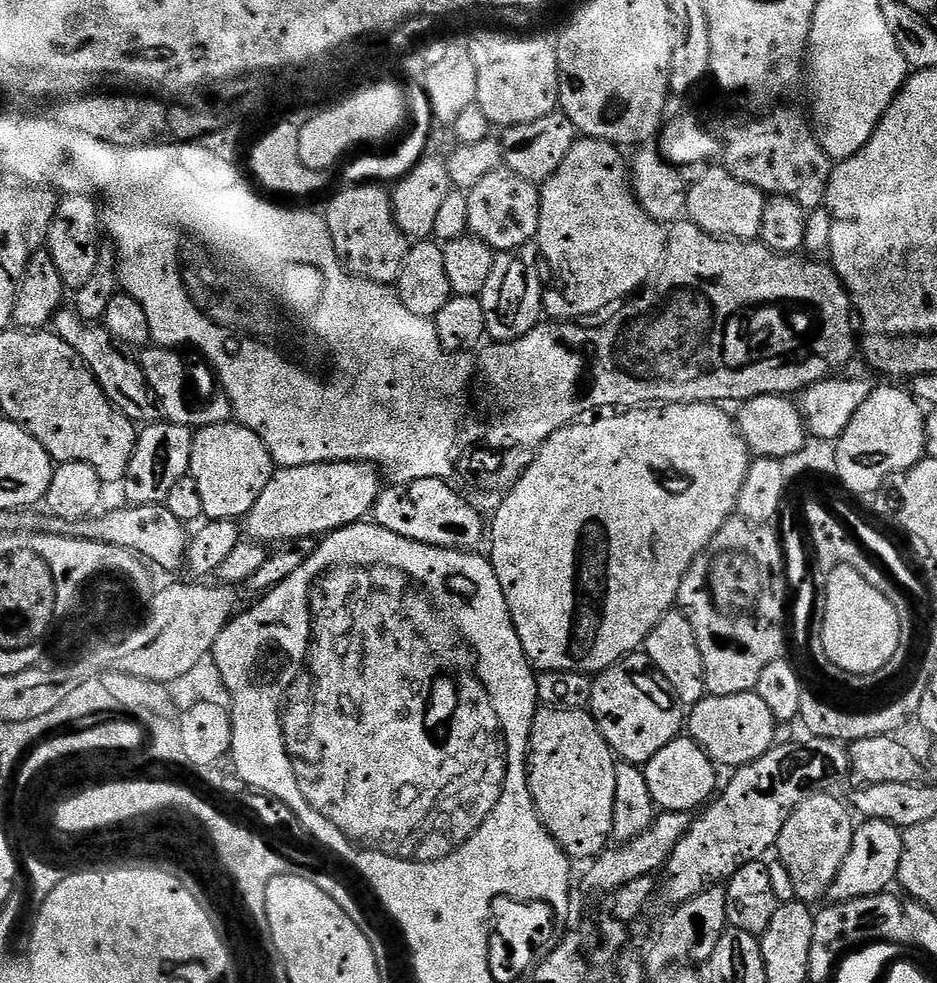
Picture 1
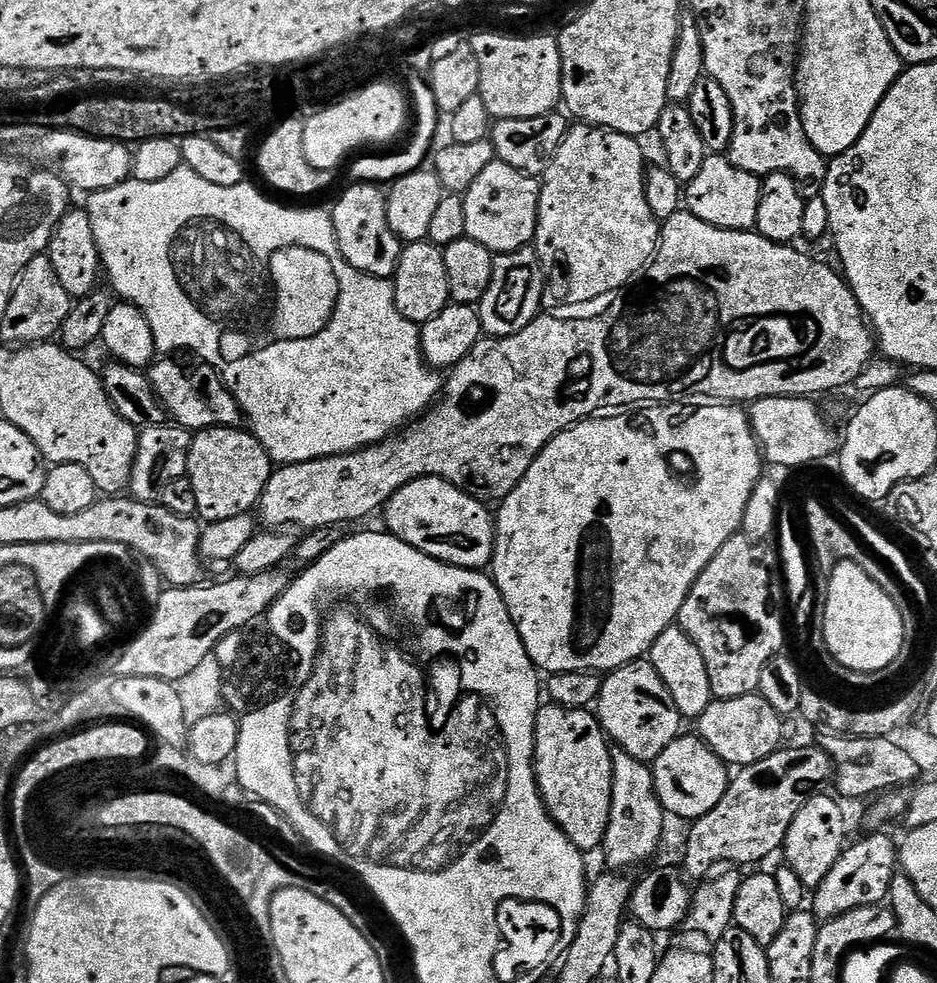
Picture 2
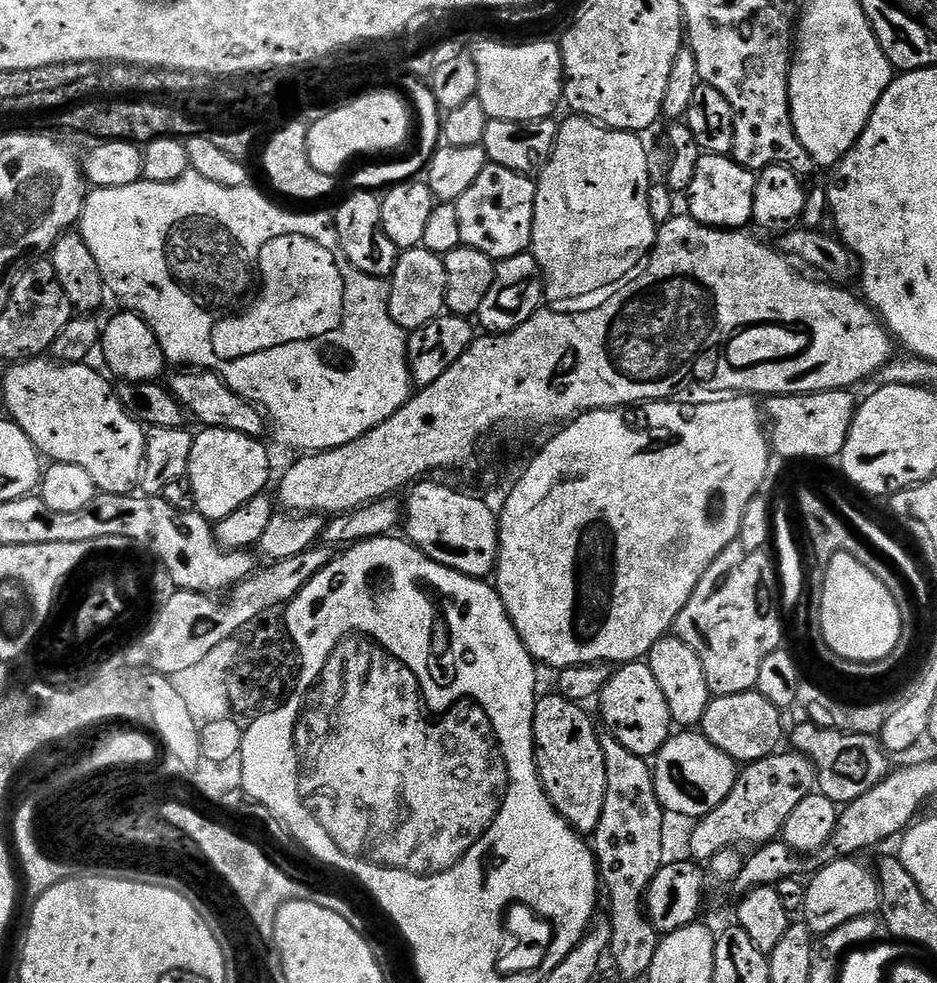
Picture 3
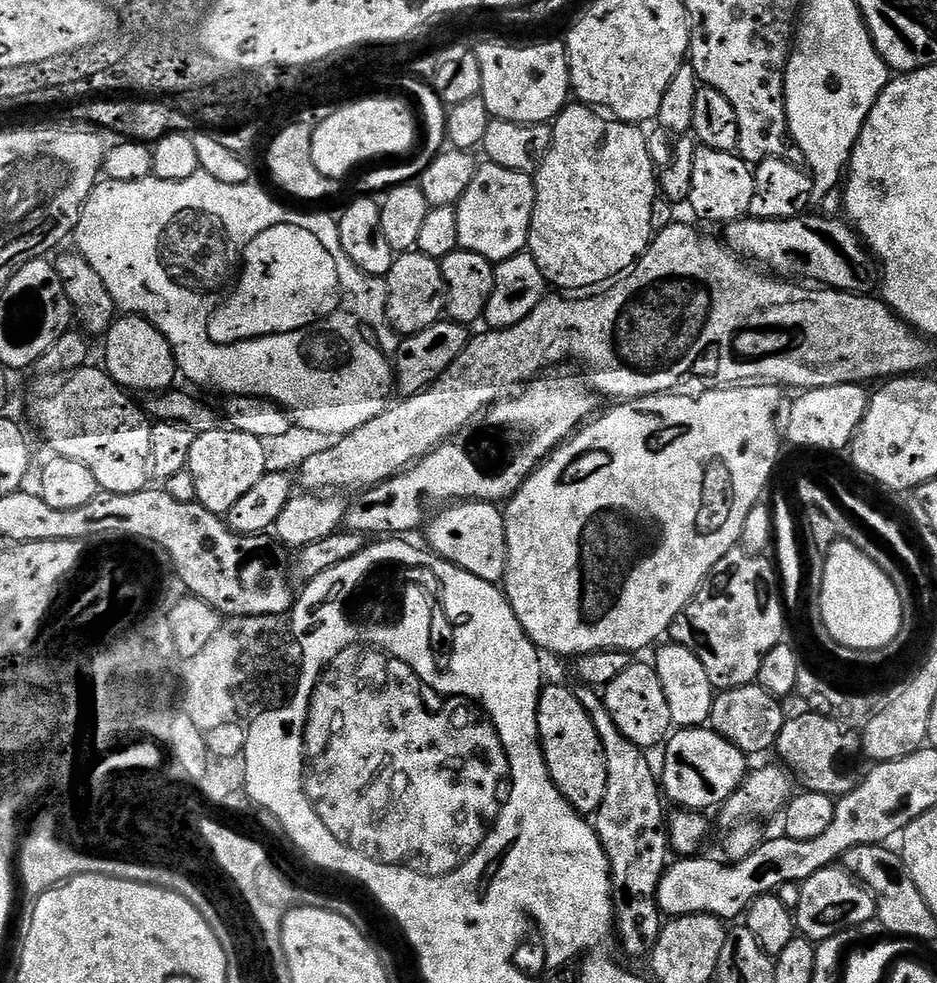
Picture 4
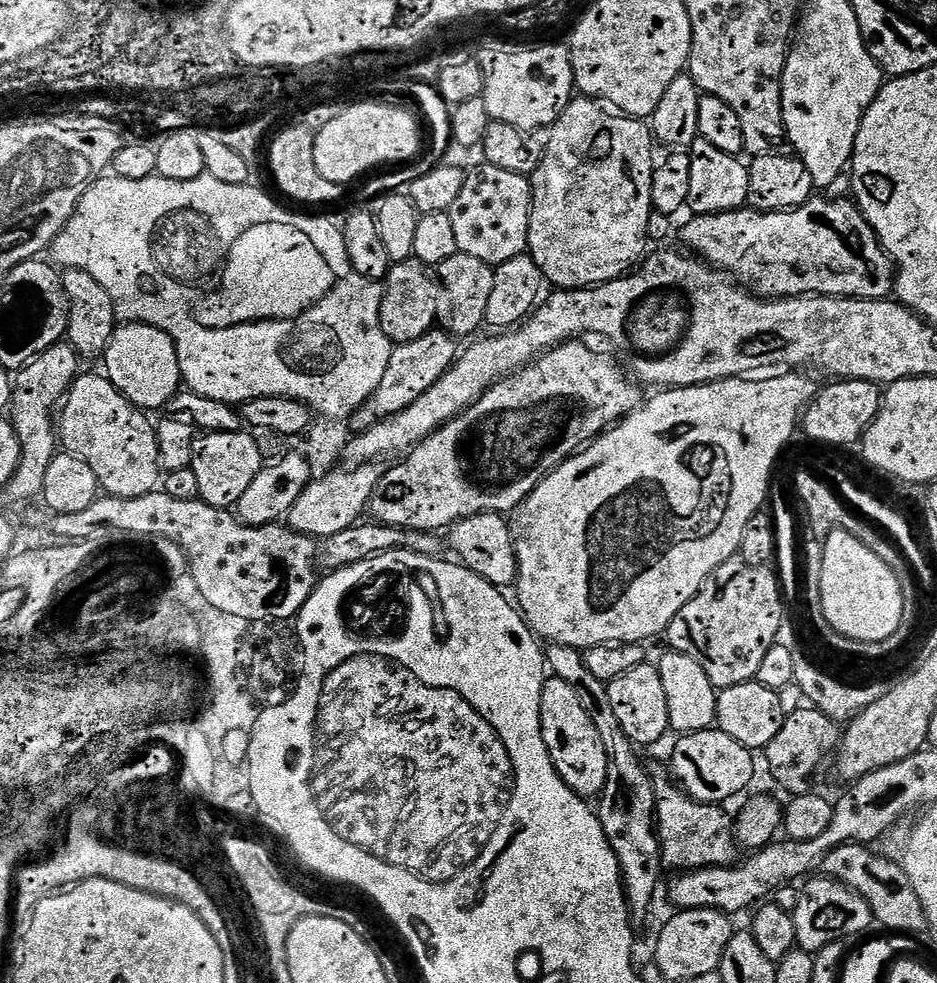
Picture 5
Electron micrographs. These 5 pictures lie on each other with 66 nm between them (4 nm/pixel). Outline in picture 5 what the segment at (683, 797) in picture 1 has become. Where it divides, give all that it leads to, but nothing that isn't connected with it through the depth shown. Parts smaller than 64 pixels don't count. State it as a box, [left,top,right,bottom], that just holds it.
[670,727,756,805]

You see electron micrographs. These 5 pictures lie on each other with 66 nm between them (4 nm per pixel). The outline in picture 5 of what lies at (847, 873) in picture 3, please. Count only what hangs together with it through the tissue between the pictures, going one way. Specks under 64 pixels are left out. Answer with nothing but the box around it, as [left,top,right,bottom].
[792,878,874,953]

